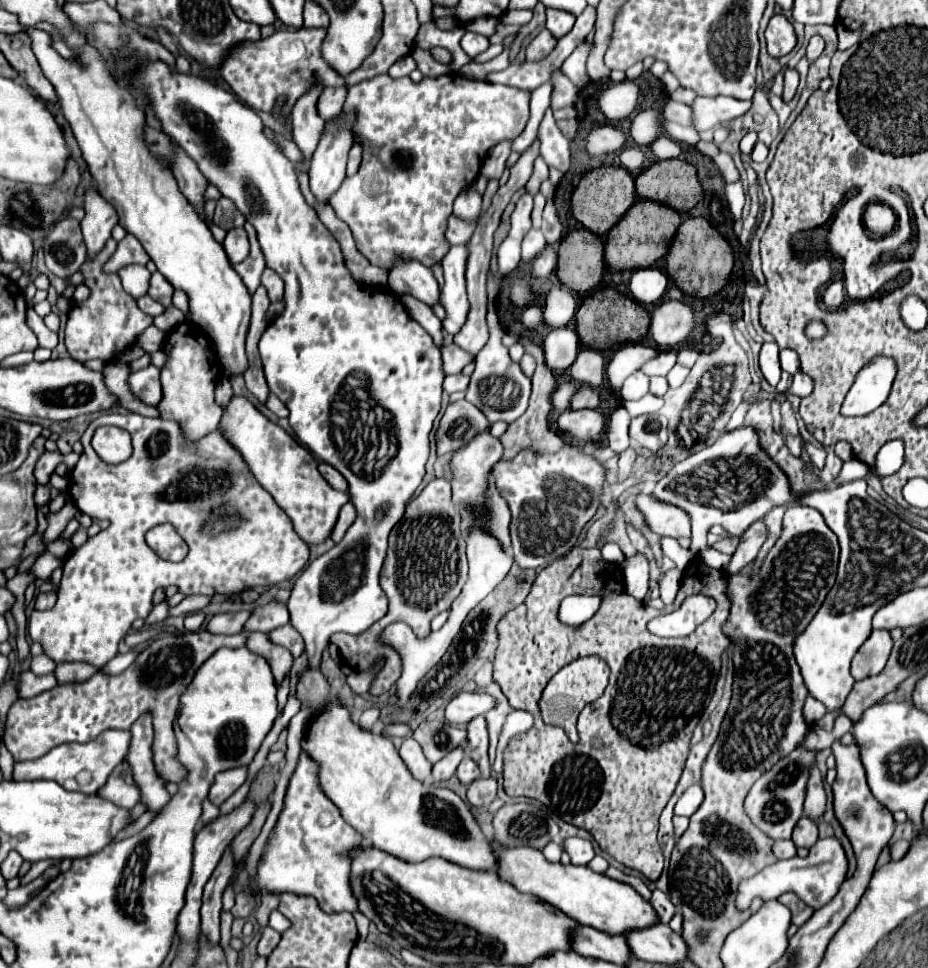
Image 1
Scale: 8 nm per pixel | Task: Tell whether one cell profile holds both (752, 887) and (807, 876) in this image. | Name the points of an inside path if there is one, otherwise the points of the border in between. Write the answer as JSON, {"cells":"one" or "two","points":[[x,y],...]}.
{"cells":"one","points":[[780,878]]}

